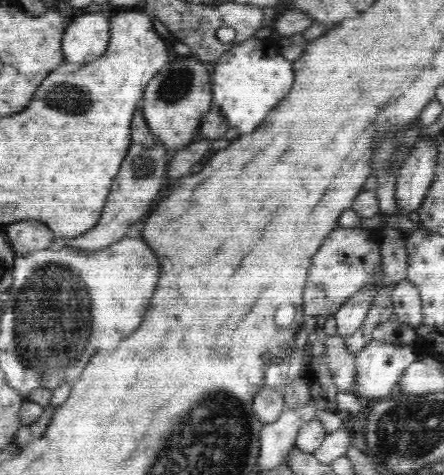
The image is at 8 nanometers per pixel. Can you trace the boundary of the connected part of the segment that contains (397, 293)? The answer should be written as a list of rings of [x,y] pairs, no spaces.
[[[408,278],[395,282],[391,291],[391,304],[398,320],[416,329],[421,326],[424,318],[422,312],[422,300],[419,289],[413,286]]]

